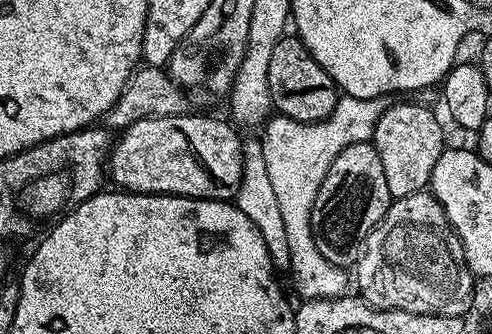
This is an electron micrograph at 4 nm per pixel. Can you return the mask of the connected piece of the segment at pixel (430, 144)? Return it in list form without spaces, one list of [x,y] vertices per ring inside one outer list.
[[[420,103],[385,106],[382,117],[378,117],[378,125],[374,129],[371,142],[382,161],[382,170],[386,172],[386,189],[390,189],[393,199],[401,199],[410,193],[425,190],[432,182],[438,157],[446,150],[439,117]]]

